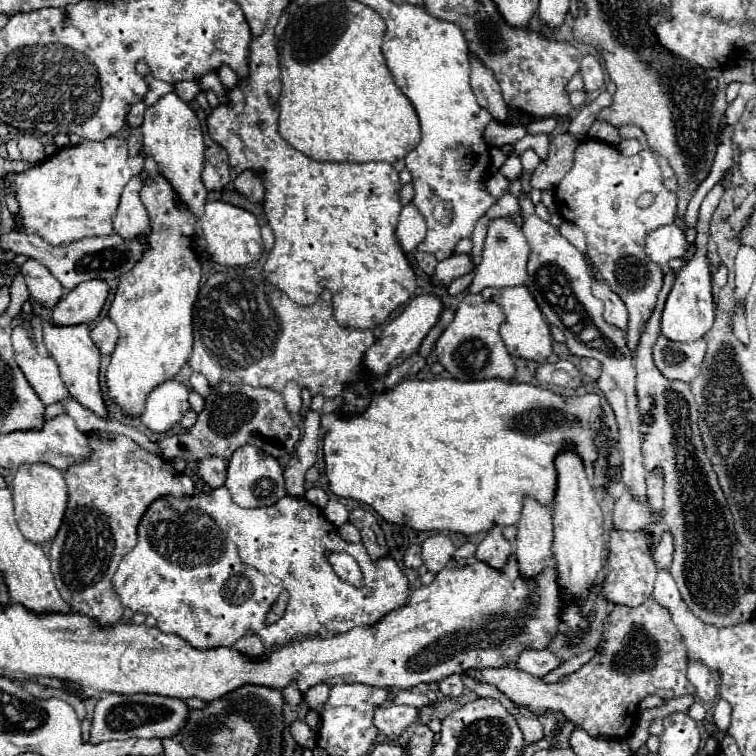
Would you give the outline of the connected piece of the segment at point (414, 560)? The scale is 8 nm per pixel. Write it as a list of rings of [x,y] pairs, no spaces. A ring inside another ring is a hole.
[[[410,546],[404,554],[404,566],[406,568],[420,568],[422,566],[422,548]]]

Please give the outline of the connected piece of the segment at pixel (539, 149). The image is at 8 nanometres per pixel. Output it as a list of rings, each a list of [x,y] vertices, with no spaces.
[[[526,134],[522,140],[518,140],[516,144],[514,144],[514,154],[518,156],[520,152],[524,152],[524,150],[528,150],[528,148],[534,148],[534,152],[544,160],[546,158],[546,154],[548,154],[548,134],[536,134],[536,136],[530,136],[530,134]]]

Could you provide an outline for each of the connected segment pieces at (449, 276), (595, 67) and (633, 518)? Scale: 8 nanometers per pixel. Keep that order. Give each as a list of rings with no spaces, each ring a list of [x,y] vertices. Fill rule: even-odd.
[[[452,254],[450,258],[438,262],[436,272],[432,276],[432,284],[446,288],[452,280],[456,280],[472,270],[474,270],[474,266],[472,266],[472,258],[468,254]]]
[[[584,56],[580,64],[580,76],[584,80],[584,90],[594,92],[604,84],[604,70],[594,56]]]
[[[624,490],[624,494],[616,500],[614,508],[616,530],[642,530],[652,520],[654,518],[650,514],[650,506],[636,502],[628,490]]]

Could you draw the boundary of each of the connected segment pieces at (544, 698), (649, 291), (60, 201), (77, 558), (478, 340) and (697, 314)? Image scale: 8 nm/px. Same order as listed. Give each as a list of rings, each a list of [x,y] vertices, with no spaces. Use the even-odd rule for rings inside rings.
[[[648,598],[636,608],[618,604],[606,618],[602,642],[594,658],[578,672],[556,684],[544,684],[540,678],[518,668],[470,670],[468,674],[480,682],[496,686],[512,702],[528,706],[532,712],[562,712],[566,720],[578,724],[590,736],[626,738],[634,728],[642,698],[656,694],[670,700],[694,694],[694,686],[686,678],[686,666],[686,646],[682,642],[682,634],[678,634],[678,628],[670,618],[670,612]]]
[[[586,138],[574,152],[572,168],[554,188],[554,200],[560,216],[584,230],[588,242],[586,254],[600,276],[624,300],[630,314],[628,346],[630,350],[636,350],[638,338],[656,306],[664,278],[660,266],[646,258],[644,238],[658,226],[676,220],[676,194],[664,188],[656,154],[652,150],[642,150],[634,156],[622,156],[616,146]],[[646,192],[654,194],[654,200],[642,208],[636,202]]]
[[[110,136],[102,142],[84,140],[78,146],[60,148],[32,168],[14,174],[14,196],[18,202],[18,232],[40,234],[58,246],[88,236],[110,236],[120,194],[132,178],[128,166],[128,144],[124,138]]]
[[[96,430],[96,432],[90,432],[86,438],[90,442],[92,454],[82,462],[74,462],[74,466],[68,466],[68,470],[64,472],[64,478],[68,484],[68,508],[66,508],[62,526],[50,544],[50,562],[52,562],[56,588],[60,596],[68,600],[72,610],[86,614],[90,618],[96,618],[102,626],[110,626],[120,620],[124,610],[118,594],[112,590],[110,580],[122,556],[130,552],[138,542],[138,522],[142,520],[142,514],[158,498],[190,496],[194,492],[194,482],[190,476],[174,470],[168,462],[142,450],[128,436]]]
[[[466,294],[456,308],[452,324],[436,340],[434,352],[438,356],[438,362],[458,380],[488,380],[488,378],[510,380],[516,368],[498,332],[502,322],[504,312],[496,302],[486,302],[480,294]]]
[[[722,180],[706,194],[706,198],[702,200],[700,206],[700,214],[698,214],[698,234],[696,234],[696,254],[694,258],[676,274],[674,286],[668,294],[664,312],[662,312],[662,324],[660,330],[668,340],[676,340],[676,342],[694,342],[698,338],[702,338],[714,322],[714,302],[712,302],[712,278],[710,278],[710,264],[706,258],[706,238],[708,238],[708,224],[710,224],[710,216],[716,210],[720,198],[724,194],[724,186]]]

